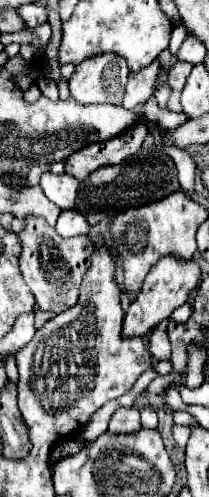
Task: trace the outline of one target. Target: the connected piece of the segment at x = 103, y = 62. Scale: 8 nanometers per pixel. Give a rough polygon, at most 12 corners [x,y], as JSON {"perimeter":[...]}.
{"perimeter":[[101,53],[75,67],[71,97],[121,105],[127,61]]}

